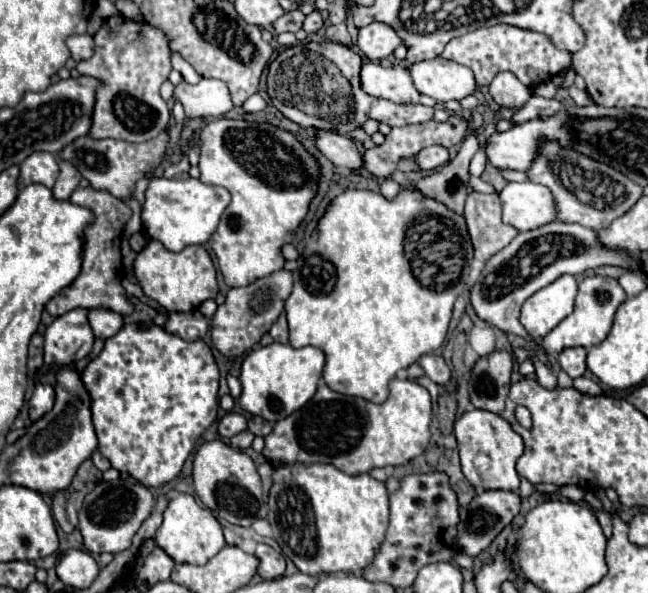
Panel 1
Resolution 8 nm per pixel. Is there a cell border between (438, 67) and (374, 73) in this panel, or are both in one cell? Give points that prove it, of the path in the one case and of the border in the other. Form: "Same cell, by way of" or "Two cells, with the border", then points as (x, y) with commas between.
Two cells, with the border (408, 69), (413, 84), (417, 89), (417, 92), (419, 92), (419, 94), (424, 94), (425, 96), (430, 96), (431, 98), (434, 98), (438, 105)

